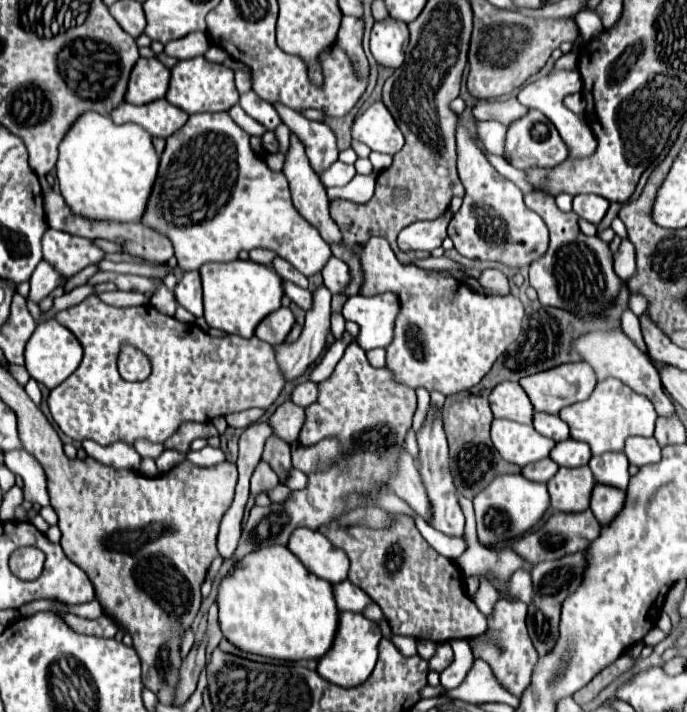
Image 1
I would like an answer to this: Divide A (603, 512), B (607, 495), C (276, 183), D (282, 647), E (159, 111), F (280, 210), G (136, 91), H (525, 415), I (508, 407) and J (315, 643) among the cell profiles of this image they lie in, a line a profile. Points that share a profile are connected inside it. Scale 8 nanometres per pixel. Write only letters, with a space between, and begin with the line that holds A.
A B
C F
D J
E
G
H I

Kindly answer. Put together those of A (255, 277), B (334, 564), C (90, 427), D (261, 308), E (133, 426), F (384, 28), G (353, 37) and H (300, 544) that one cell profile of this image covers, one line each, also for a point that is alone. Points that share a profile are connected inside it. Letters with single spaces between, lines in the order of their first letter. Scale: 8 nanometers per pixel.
A D
B H
C E
F
G

